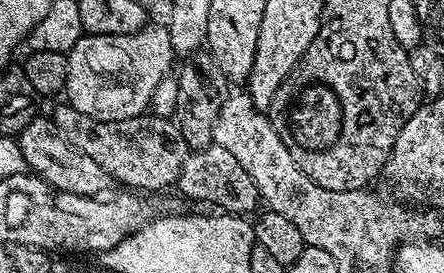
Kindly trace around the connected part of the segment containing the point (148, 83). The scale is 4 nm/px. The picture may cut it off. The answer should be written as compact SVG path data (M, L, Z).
M144 25L136 34L87 34L71 49L67 55L66 101L77 112L93 116L99 122L120 122L138 118L151 102L155 89L163 82L163 77L171 70L171 61L177 57L171 31L166 25Z

